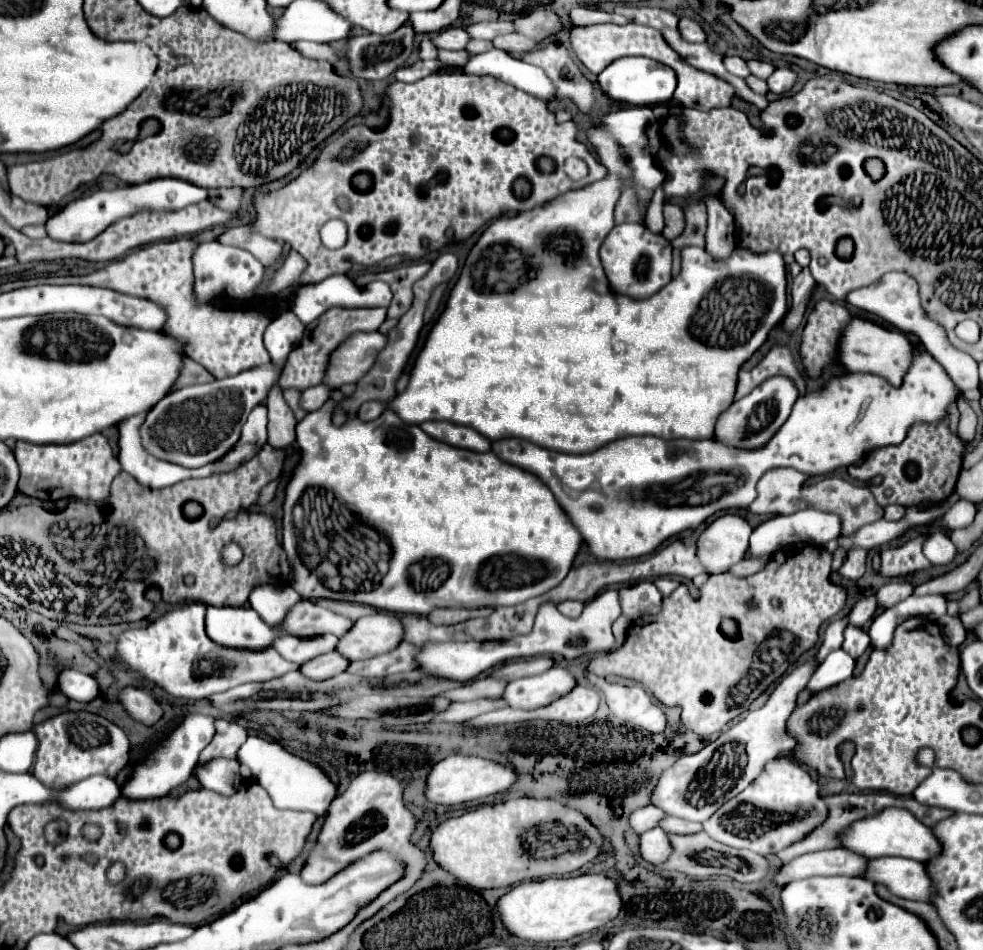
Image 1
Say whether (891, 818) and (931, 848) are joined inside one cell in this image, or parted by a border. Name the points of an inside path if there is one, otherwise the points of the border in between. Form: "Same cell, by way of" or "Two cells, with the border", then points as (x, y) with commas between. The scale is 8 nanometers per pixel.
Same cell, by way of (911, 833)

